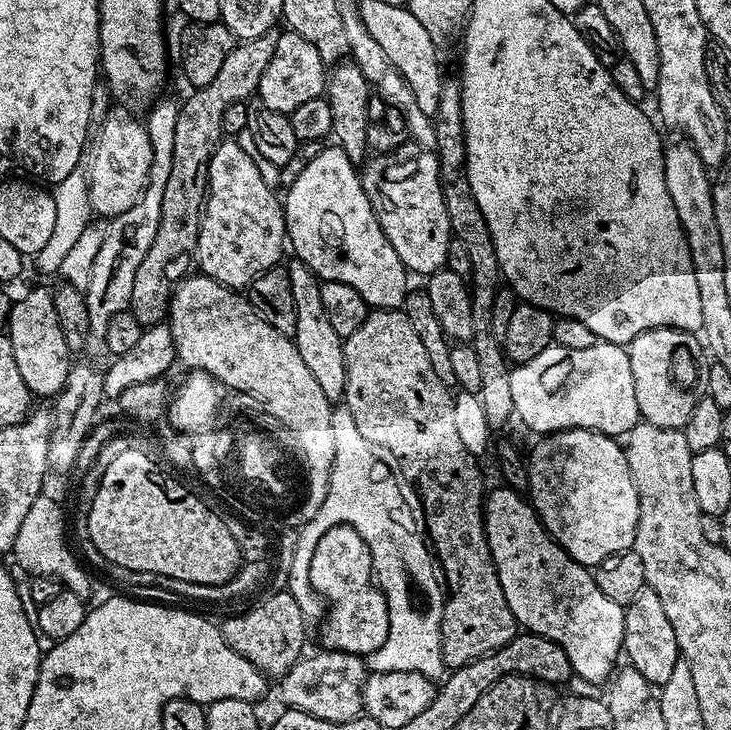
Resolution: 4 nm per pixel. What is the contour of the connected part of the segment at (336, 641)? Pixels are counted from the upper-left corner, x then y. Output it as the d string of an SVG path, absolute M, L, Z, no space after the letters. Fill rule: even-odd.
M339 524L326 530L326 534L318 538L318 546L314 546L314 554L310 558L308 567L308 580L313 590L326 601L326 611L319 625L325 649L333 652L353 652L355 656L364 658L384 645L390 630L388 603L383 592L374 583L372 555L366 542L358 534L358 530L354 530L350 524Z

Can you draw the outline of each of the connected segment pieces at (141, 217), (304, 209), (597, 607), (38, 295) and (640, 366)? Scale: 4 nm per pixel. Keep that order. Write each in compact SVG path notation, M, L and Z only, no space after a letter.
M161 99L147 109L146 127L152 161L148 185L144 192L122 214L111 217L104 228L104 241L94 259L93 272L87 288L83 289L86 307L89 311L90 326L87 347L96 352L104 352L108 338L108 327L114 314L129 311L130 294L134 294L134 274L138 274L138 266L142 266L142 258L146 258L146 250L154 243L154 234L158 234L158 221L162 219L162 194L166 190L166 178L170 178L170 162L174 162L174 126L178 122L180 104L177 101Z
M324 146L321 153L299 174L298 180L286 188L283 197L284 225L288 231L287 243L294 251L295 259L301 260L321 281L333 280L346 282L346 286L354 286L364 301L376 310L396 310L407 298L410 285L410 273L394 254L394 246L386 238L366 194L362 190L360 173L357 165L346 158L342 149L335 146Z
M507 486L499 487L487 493L484 529L498 582L502 582L502 594L506 594L506 606L510 606L521 629L537 632L539 636L558 642L558 646L566 650L566 658L570 658L570 666L577 677L581 676L588 684L603 685L613 675L612 663L621 659L624 650L625 605L613 602L602 594L602 590L598 590L595 575L585 565L565 554L564 549L544 529L535 508L521 493Z
M36 288L19 300L13 303L6 321L6 334L10 338L10 346L14 346L14 362L18 362L22 382L26 382L33 397L55 398L66 386L66 378L74 360L63 338L58 315L55 314L53 293L49 289Z
M651 328L640 332L628 345L630 371L634 374L634 395L638 398L638 410L643 423L678 428L683 430L686 422L690 422L690 414L694 414L694 406L708 391L709 357L701 337L694 332L683 332L677 328Z

